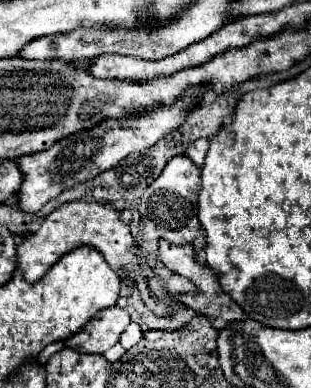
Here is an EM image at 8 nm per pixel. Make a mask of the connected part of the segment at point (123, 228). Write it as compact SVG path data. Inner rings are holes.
M71 201L65 203L61 207L57 207L55 211L51 211L47 215L47 219L43 221L43 225L39 227L37 233L31 233L27 237L23 237L21 245L17 245L17 267L23 271L25 281L35 283L39 281L39 277L43 277L49 267L65 253L69 253L71 249L79 247L79 245L93 245L95 249L99 249L103 253L103 257L107 259L107 263L123 277L123 275L131 275L139 287L139 293L145 301L145 305L157 313L167 317L167 307L153 301L149 291L147 291L147 279L145 275L139 271L139 257L129 253L129 247L133 245L131 241L131 233L129 233L129 225L125 221L119 219L119 211L109 207L109 205L101 205L101 203L83 203L83 201Z

